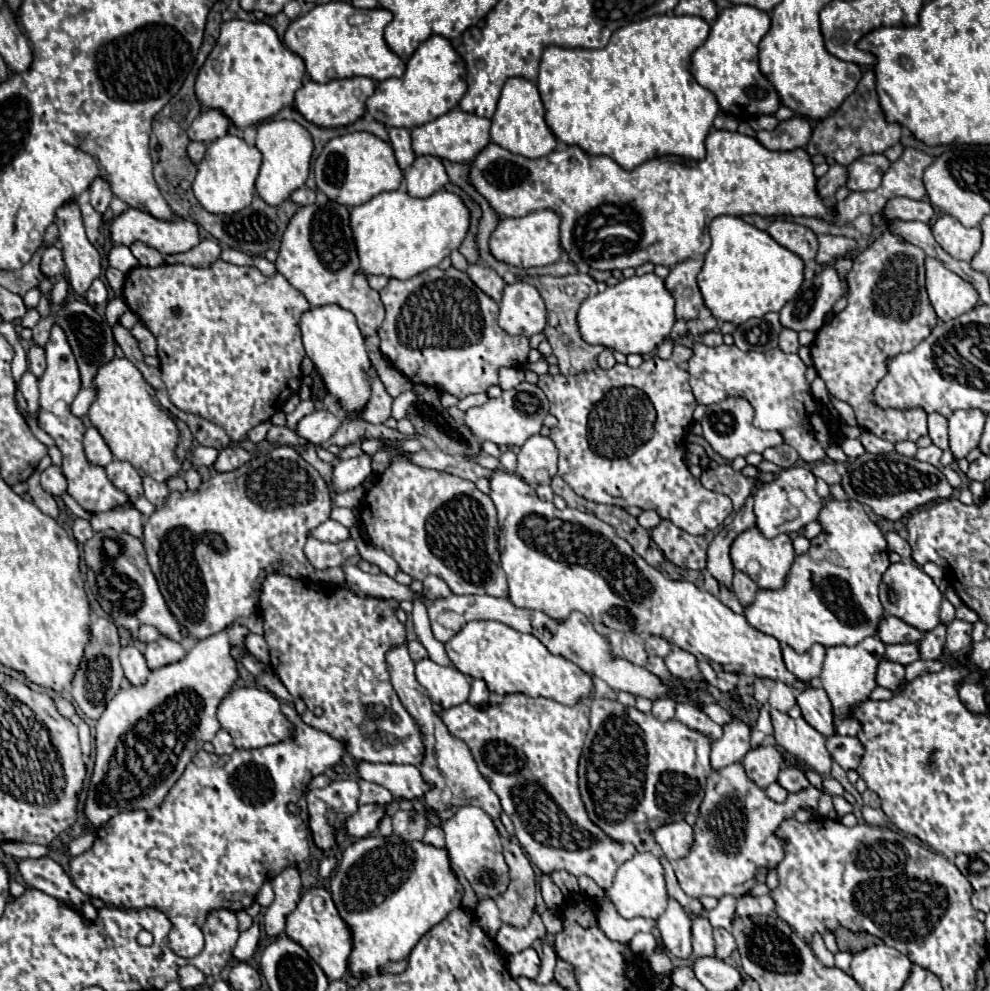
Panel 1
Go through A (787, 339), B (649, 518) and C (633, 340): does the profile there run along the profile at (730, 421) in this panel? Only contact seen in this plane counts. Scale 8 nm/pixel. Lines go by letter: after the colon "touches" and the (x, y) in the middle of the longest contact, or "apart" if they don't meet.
A: apart
B: apart
C: apart

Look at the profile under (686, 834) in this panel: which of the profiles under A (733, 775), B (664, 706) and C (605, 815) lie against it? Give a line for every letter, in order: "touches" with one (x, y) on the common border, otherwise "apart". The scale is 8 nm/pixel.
A: touches (690, 849)
B: apart
C: touches (662, 825)

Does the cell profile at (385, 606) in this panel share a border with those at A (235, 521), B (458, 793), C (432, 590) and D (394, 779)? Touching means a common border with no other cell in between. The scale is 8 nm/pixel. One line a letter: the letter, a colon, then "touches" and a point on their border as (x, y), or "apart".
A: touches (315, 582)
B: touches (401, 701)
C: apart
D: touches (389, 763)

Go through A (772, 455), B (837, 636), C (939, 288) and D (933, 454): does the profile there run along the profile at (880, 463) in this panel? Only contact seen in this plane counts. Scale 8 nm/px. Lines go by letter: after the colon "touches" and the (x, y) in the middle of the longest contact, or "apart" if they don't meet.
A: apart
B: touches (858, 502)
C: apart
D: touches (926, 462)

